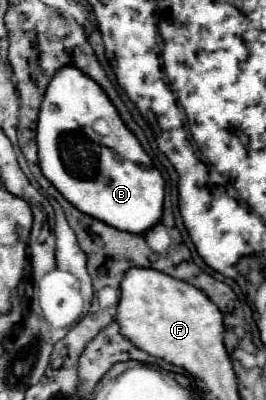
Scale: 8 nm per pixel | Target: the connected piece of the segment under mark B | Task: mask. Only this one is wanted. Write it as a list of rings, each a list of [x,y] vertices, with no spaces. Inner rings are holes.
[[[73,66],[61,68],[43,98],[39,122],[37,122],[37,146],[39,146],[39,166],[43,176],[53,182],[53,186],[83,214],[89,214],[117,230],[125,230],[131,234],[145,234],[155,224],[161,222],[163,216],[163,198],[165,198],[165,182],[159,170],[153,168],[151,158],[143,152],[135,134],[123,124],[115,106],[109,102],[107,94],[101,90],[97,82],[85,76],[81,70]],[[97,120],[105,120],[109,126],[109,134],[99,134],[93,130]]]

